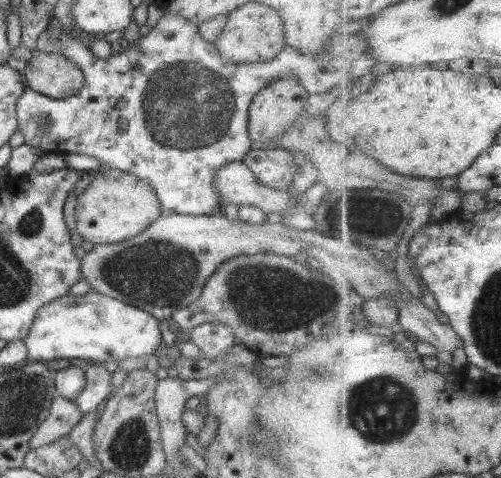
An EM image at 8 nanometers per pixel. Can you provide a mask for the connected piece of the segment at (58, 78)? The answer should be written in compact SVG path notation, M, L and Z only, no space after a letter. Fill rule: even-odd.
M35 52L21 74L31 93L53 99L73 97L84 84L80 67L56 53Z

